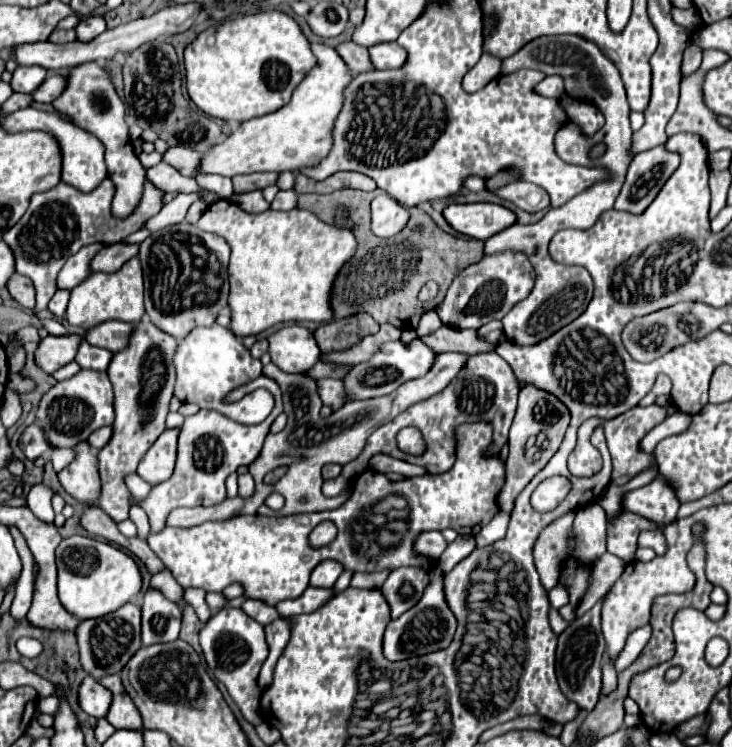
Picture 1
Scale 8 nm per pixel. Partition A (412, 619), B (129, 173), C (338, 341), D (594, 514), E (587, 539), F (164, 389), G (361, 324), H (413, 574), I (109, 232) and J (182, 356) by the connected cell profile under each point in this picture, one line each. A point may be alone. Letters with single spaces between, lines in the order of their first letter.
A
B
C G
D E
F
H
I
J

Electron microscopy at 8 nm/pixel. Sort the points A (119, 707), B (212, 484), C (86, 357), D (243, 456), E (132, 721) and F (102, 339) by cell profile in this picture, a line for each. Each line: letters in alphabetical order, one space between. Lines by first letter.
A E
B D
C
F

